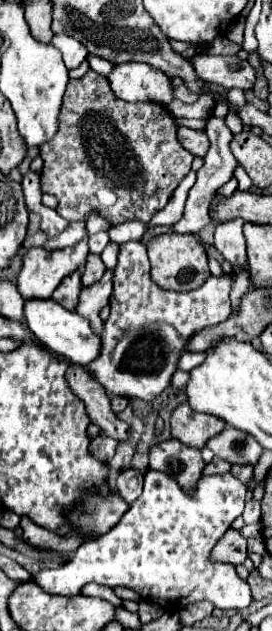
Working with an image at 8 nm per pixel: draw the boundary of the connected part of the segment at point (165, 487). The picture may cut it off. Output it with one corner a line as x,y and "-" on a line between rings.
148,470
144,476
144,492
142,496
130,504
128,512
122,516
122,520
104,536
96,540
84,542
72,556
70,562
62,564
56,570
42,570
40,574
32,576
34,582
50,592
50,594
62,594
62,596
76,596
80,594
82,586
88,582
98,582
104,586
126,586
134,590
140,598
160,604
166,612
180,612
182,608
196,604
196,602
210,602
216,608
222,610
242,610
252,604
250,586
246,580
242,580
236,574
236,568
232,564
214,562
212,560
212,548
224,536
224,532
232,526
232,522
242,514
244,510
244,496
246,486
236,480
230,472
226,474
214,474
214,476
202,476
196,484
196,490
192,494
184,492
176,480
170,476
164,476
162,472

